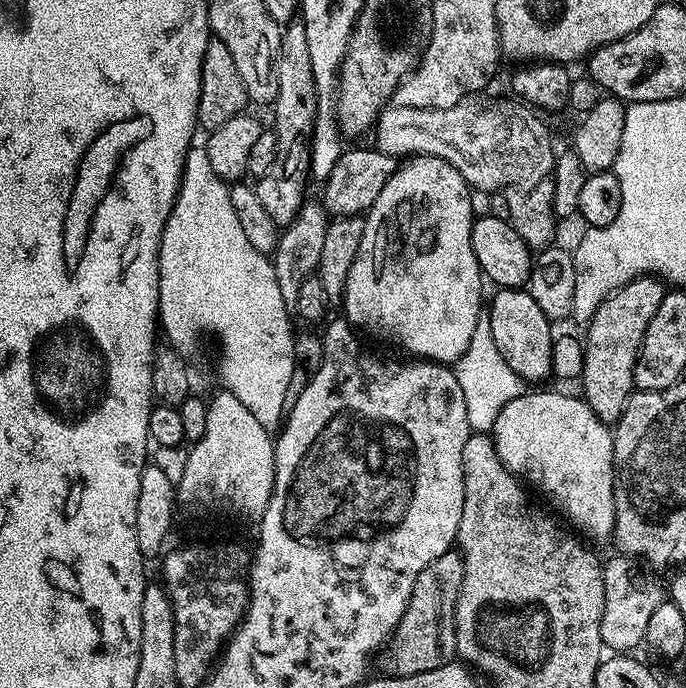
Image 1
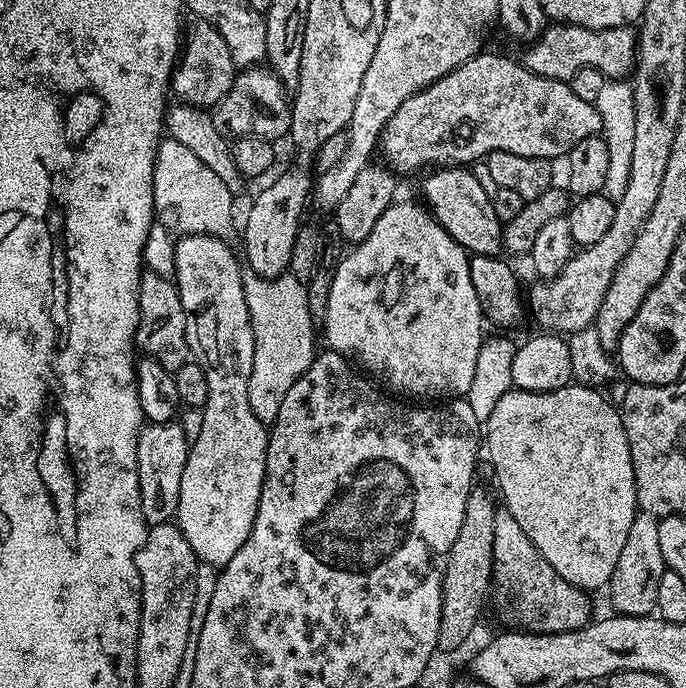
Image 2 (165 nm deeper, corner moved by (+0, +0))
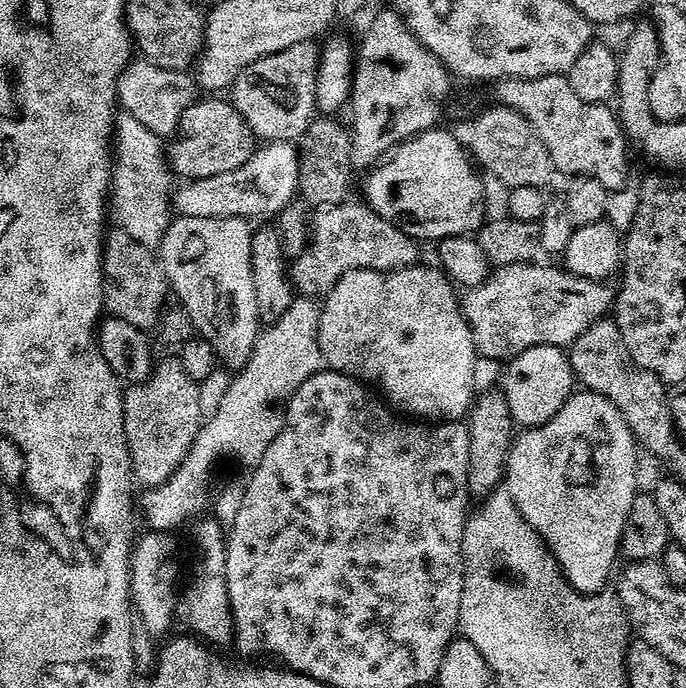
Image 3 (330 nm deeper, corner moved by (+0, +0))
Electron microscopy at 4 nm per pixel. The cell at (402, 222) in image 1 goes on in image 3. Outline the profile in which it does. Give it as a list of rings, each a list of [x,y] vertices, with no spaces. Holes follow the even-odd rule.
[[[423,262],[410,264],[407,268],[393,268],[389,272],[376,272],[373,268],[351,268],[346,274],[342,274],[342,278],[338,278],[338,282],[322,300],[320,325],[316,333],[320,339],[320,352],[324,356],[325,365],[333,372],[345,372],[347,376],[354,376],[361,382],[367,382],[369,385],[377,384],[389,396],[387,399],[397,409],[405,408],[405,410],[400,410],[411,414],[413,417],[427,418],[432,422],[456,422],[467,417],[470,405],[474,400],[472,383],[476,380],[478,353],[474,346],[474,338],[468,325],[468,319],[464,316],[461,297],[459,295],[456,297],[456,292],[452,288],[455,288],[453,281],[449,280],[439,267],[427,268]]]

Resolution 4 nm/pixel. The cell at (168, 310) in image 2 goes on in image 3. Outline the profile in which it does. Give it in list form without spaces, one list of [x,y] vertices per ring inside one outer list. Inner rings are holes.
[[[113,227],[104,237],[104,308],[108,316],[130,322],[143,330],[155,329],[165,311],[164,299],[170,296],[170,285],[157,253],[134,242],[126,230]]]

